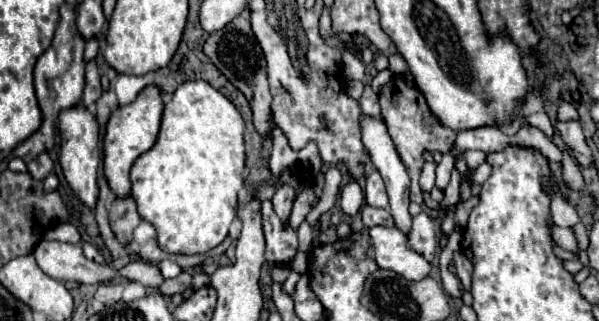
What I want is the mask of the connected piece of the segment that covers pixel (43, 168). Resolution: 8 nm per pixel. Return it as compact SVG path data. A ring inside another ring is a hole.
M42 153L40 157L36 157L36 161L30 161L30 163L28 163L28 173L30 173L32 179L36 179L36 181L46 179L52 171L54 171L54 162L48 157L48 153Z

